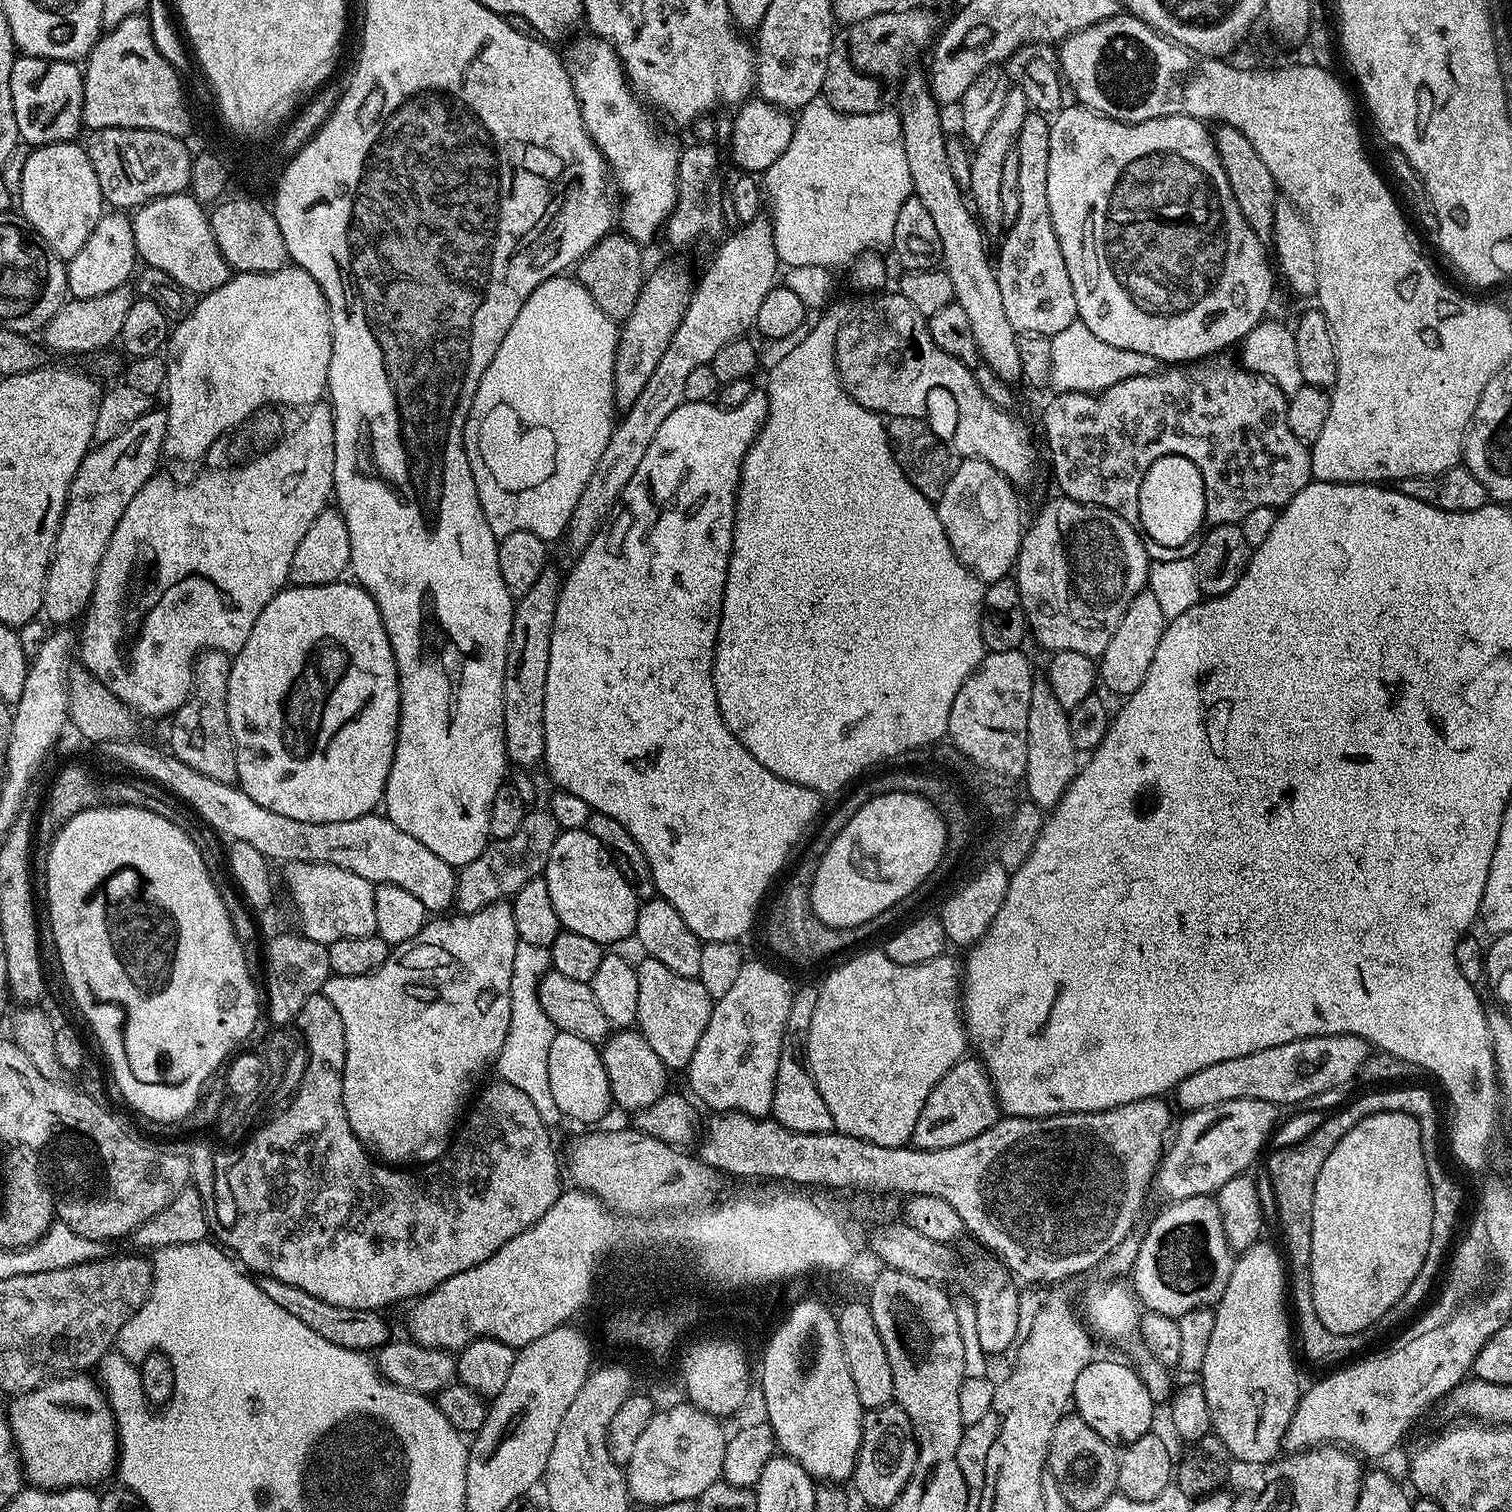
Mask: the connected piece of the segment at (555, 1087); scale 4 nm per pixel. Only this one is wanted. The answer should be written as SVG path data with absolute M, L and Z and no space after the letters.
M557 1031L554 1042L550 1042L550 1094L558 1102L561 1117L581 1120L592 1126L613 1107L610 1082L606 1078L606 1066L600 1057L600 1048L584 1037Z

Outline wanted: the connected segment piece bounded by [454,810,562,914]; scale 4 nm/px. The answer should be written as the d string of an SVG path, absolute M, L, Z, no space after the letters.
M547 810L541 812L525 811L522 826L510 834L510 838L492 840L474 862L459 869L456 878L455 907L461 913L477 912L491 904L499 904L515 896L526 882L543 876L550 862L550 850L554 850L554 842L560 837L562 829Z

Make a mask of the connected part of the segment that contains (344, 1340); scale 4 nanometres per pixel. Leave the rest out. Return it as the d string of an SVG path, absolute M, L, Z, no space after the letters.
M269 1276L259 1277L258 1280L262 1294L267 1294L282 1310L294 1314L303 1324L310 1326L314 1334L322 1334L328 1342L334 1342L336 1346L349 1348L355 1352L371 1353L388 1343L390 1333L388 1324L383 1320L379 1311L371 1308L339 1308L330 1306L330 1302L322 1302L322 1298L314 1298L314 1294L306 1294L306 1290L298 1290L298 1286L290 1286L287 1282L278 1282L278 1278Z

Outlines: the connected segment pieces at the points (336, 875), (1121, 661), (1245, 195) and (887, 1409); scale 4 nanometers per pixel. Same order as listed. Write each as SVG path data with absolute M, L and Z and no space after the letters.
M318 862L285 863L284 884L288 887L288 896L300 915L303 935L322 945L333 944L342 938L362 938L376 935L376 919L374 918L375 887L366 878L358 878L350 870L342 870L338 866L319 864Z
M1149 590L1139 592L1126 606L1126 614L1122 614L1122 622L1118 622L1118 630L1114 630L1114 638L1110 638L1110 646L1098 657L1098 680L1119 698L1127 698L1142 686L1142 681L1150 671L1150 662L1154 662L1154 653L1158 651L1158 642L1162 642L1162 634L1166 619L1161 605Z
M1220 124L1214 132L1218 158L1222 162L1222 170L1226 170L1226 182L1230 182L1230 190L1234 194L1234 202L1238 202L1238 210L1242 210L1242 218L1250 222L1250 230L1258 234L1265 242L1271 241L1274 230L1274 210L1278 203L1278 189L1270 170L1266 170L1266 162L1254 150L1254 145L1246 138L1246 134L1234 130L1234 126Z
M893 1402L891 1404L884 1404L880 1408L867 1409L864 1414L864 1421L862 1422L862 1442L858 1450L856 1465L852 1471L851 1487L856 1487L857 1494L870 1507L887 1510L896 1501L898 1494L902 1494L902 1490L914 1470L916 1465L916 1449L916 1429L912 1427L906 1410L902 1410L899 1404Z

